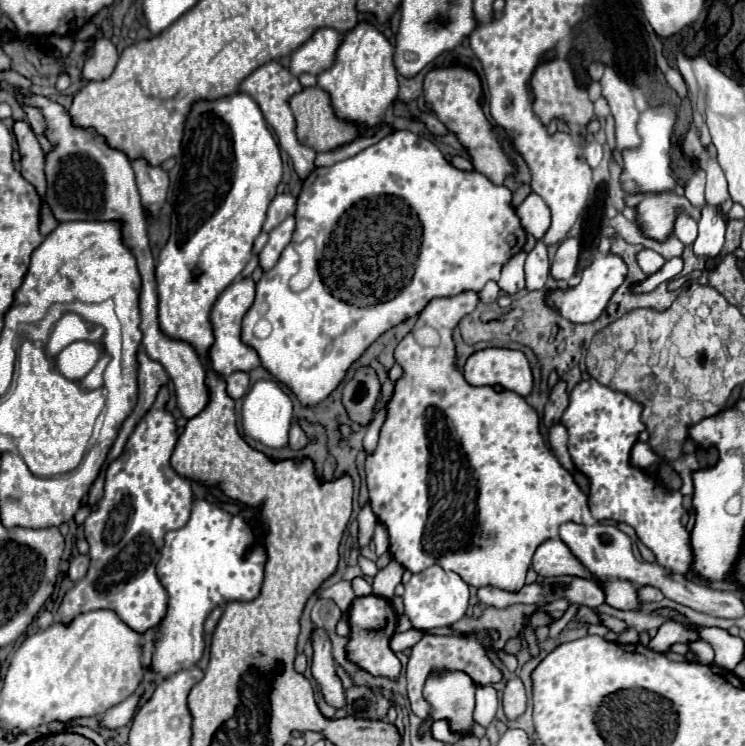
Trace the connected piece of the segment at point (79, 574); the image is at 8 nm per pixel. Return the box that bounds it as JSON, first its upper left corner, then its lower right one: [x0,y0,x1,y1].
[68,554,90,582]

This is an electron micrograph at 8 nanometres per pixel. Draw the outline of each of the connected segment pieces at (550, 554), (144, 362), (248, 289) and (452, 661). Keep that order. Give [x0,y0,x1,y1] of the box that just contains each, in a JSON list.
[[532,538,592,578],[104,350,168,468],[208,278,260,376],[406,634,502,718]]

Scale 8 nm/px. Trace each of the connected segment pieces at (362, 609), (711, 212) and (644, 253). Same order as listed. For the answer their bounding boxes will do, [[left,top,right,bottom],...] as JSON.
[[346,594,402,680],[692,204,726,256],[636,248,666,274]]

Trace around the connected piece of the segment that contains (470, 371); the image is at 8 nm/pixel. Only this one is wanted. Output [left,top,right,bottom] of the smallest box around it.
[464,348,534,396]

